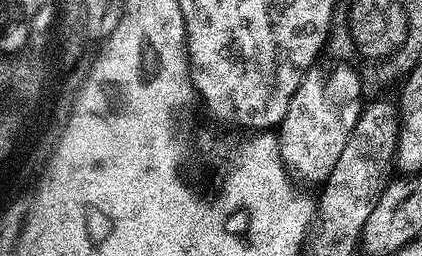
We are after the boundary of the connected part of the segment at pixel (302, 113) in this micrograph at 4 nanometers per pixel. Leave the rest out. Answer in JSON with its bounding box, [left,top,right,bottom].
[278,66,364,184]

